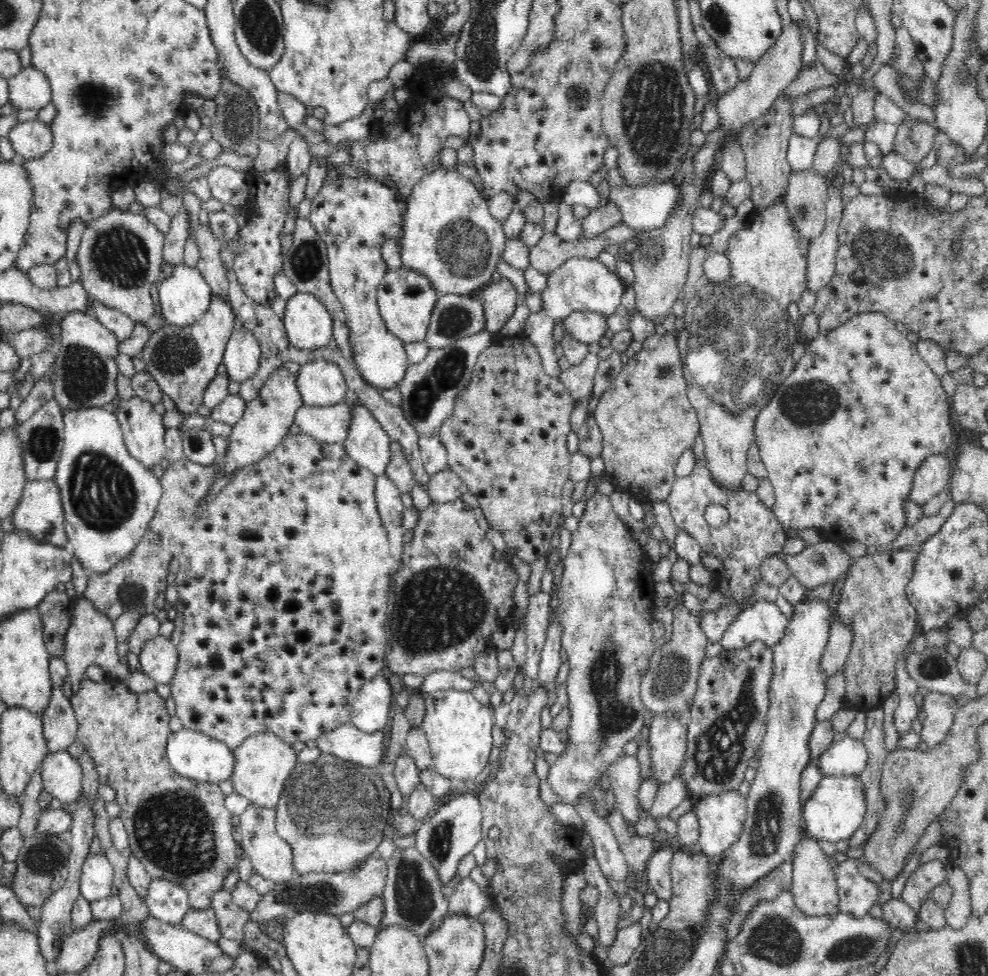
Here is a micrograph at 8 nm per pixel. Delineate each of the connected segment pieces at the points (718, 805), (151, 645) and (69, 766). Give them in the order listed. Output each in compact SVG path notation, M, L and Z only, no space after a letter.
M724 790L720 794L706 794L698 797L692 811L698 816L700 823L698 851L712 860L719 860L727 854L733 843L740 839L747 814L747 800L740 795L738 790Z
M160 634L144 642L139 655L140 670L158 684L166 684L174 676L178 653L170 638Z
M67 750L48 753L41 762L43 788L64 805L75 805L82 790L82 767Z

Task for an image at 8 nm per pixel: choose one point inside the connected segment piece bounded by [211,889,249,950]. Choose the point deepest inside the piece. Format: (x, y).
(231, 918)

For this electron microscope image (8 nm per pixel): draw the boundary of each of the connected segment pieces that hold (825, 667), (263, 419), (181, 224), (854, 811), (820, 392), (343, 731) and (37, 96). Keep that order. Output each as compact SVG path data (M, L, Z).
M839 622L839 625L834 623L830 627L830 638L820 660L820 669L824 671L826 677L830 678L844 668L850 646L852 646L852 629L844 625L844 622Z
M280 367L264 383L260 394L245 407L242 418L233 424L232 432L227 439L226 454L218 455L216 458L218 466L214 468L213 472L215 479L223 478L250 464L260 462L280 444L280 440L288 435L290 426L294 424L296 411L303 406L300 392L297 390L296 377L286 368Z
M185 209L171 218L169 231L164 235L163 262L180 264L183 262L183 252L186 240L189 238L188 228L190 220Z
M823 774L820 784L814 788L812 796L803 802L803 827L805 834L816 840L823 840L829 844L835 844L843 840L849 840L862 826L867 812L863 784L858 776L828 776Z
M860 311L848 318L846 323L834 327L826 335L819 335L810 344L806 344L806 354L794 367L792 373L785 382L773 394L768 406L756 417L754 422L754 438L758 445L761 461L768 472L768 479L772 483L775 502L772 506L772 513L776 520L780 521L783 527L790 527L797 530L821 529L826 530L826 536L840 536L850 538L865 546L874 544L887 545L899 536L902 528L906 528L904 520L906 513L900 504L909 499L909 492L914 481L916 470L923 465L923 462L931 457L931 454L951 454L955 441L957 429L950 425L951 398L946 396L942 382L930 369L930 366L920 357L917 346L902 332L898 332L896 326L889 318L881 312Z
M351 722L324 732L316 740L323 756L334 756L361 766L376 766L385 760L384 733L362 732Z
M32 66L20 69L8 80L9 102L19 110L40 110L52 100L48 77Z

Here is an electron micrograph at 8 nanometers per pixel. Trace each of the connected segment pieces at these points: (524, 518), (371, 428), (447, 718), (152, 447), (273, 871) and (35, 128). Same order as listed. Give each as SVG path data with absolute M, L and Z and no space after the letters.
M528 338L525 340L508 340L502 346L491 345L480 354L470 383L466 386L466 390L460 392L458 398L456 398L456 406L454 406L452 416L446 418L438 430L438 437L440 437L442 445L446 447L449 469L466 484L468 491L478 496L479 507L482 508L490 528L499 530L507 547L512 549L512 554L528 564L547 553L552 533L557 528L558 518L562 516L562 486L569 480L569 471L571 470L571 455L566 445L566 437L571 431L570 415L574 409L573 399L569 391L566 390L559 379L546 374L538 350L530 343L530 340Z
M361 403L352 406L352 412L354 417L343 445L349 458L376 477L384 475L391 458L390 437Z
M459 687L425 695L422 729L432 753L432 767L446 778L472 782L488 764L492 750L492 726L497 714Z
M135 396L122 401L115 415L130 455L148 469L160 465L166 453L166 427L154 405Z
M250 804L238 818L242 834L241 846L250 859L254 873L275 884L290 881L295 874L293 849L277 834L275 810Z
M39 119L18 122L8 134L17 158L23 160L40 158L52 150L52 130Z

